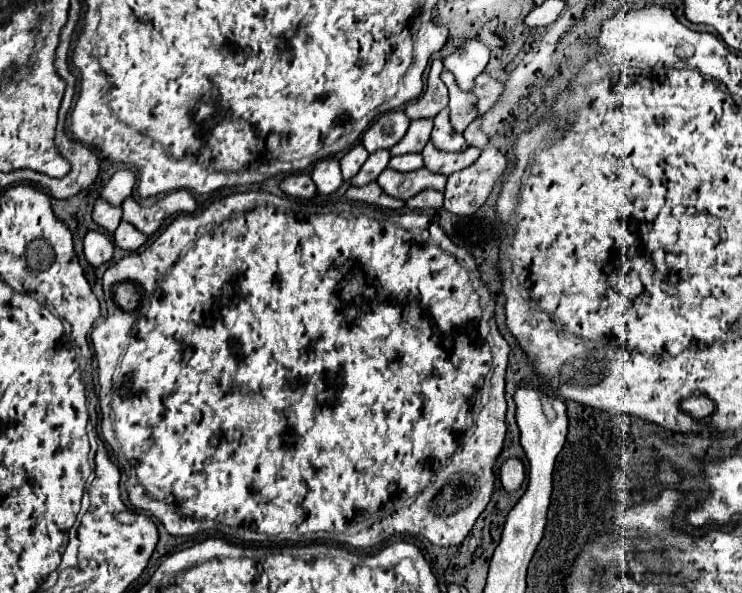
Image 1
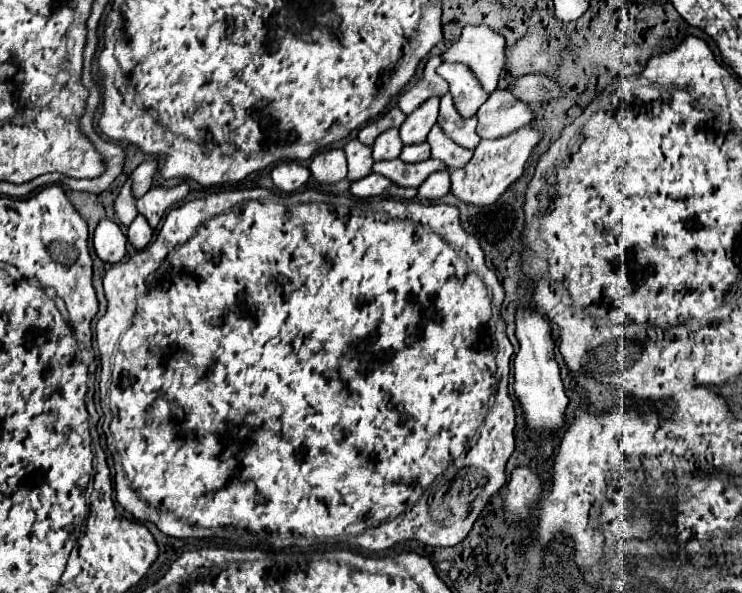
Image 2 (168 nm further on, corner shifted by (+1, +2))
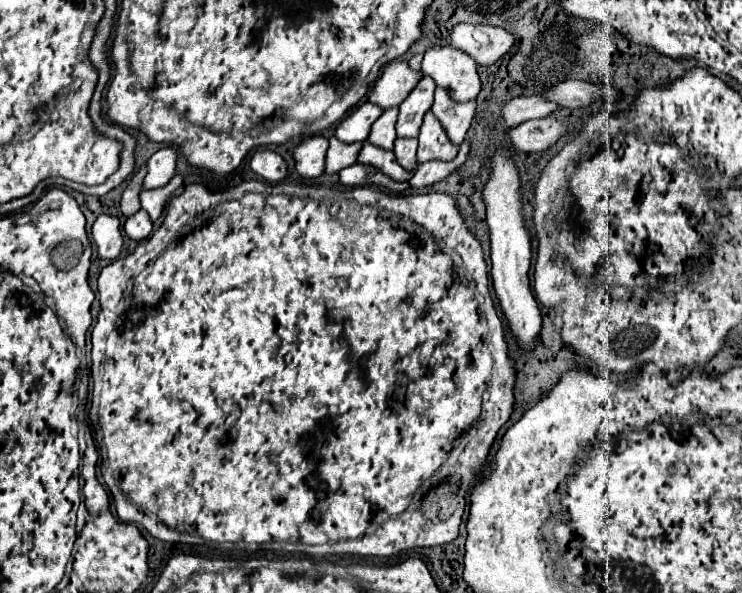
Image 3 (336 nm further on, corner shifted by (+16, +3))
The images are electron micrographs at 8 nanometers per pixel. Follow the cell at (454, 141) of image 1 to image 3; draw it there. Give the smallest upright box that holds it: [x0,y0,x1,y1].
[432,87,476,145]

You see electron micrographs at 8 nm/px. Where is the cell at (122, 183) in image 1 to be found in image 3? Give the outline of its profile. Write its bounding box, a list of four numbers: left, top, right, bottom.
[144,147,178,189]

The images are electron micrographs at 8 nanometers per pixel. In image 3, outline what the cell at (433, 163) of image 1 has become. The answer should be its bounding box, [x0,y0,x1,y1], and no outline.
[418,111,458,163]

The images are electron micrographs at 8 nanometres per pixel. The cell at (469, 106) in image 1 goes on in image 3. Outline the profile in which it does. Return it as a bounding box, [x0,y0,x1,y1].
[422,45,480,101]

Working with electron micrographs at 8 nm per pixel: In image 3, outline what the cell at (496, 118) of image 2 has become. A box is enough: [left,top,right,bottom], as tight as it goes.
[504,97,560,127]

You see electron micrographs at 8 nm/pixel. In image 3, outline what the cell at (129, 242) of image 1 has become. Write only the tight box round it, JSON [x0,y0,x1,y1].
[124,209,154,241]

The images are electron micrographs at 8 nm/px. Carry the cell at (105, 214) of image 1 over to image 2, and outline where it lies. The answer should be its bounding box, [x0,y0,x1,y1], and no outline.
[113,182,137,226]

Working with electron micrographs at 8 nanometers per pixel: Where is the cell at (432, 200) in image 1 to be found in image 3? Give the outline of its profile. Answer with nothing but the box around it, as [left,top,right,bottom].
[410,159,456,189]

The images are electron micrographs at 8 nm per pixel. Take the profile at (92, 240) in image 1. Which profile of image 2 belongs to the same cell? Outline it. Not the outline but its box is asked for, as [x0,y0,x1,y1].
[93,220,125,262]

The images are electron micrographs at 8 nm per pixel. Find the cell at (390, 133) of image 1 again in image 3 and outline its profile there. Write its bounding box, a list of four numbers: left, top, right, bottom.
[334,103,382,143]

